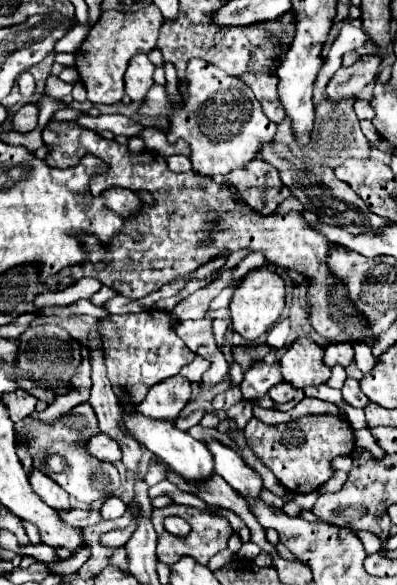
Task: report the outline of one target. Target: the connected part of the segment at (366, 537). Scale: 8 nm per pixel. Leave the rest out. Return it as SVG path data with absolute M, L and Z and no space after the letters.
M344 524L343 527L354 532L360 538L367 555L371 555L381 549L381 540L377 535L371 532L358 530L351 524Z

